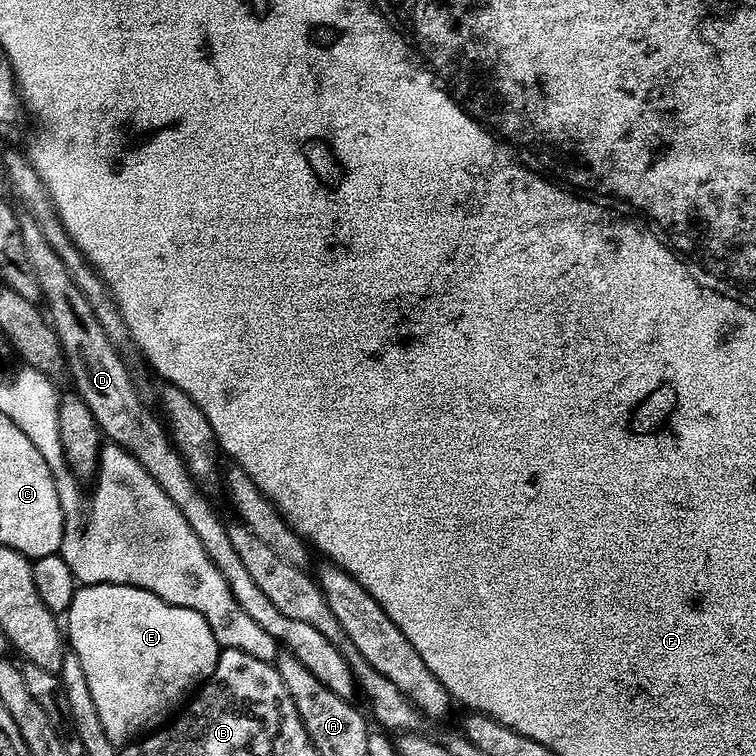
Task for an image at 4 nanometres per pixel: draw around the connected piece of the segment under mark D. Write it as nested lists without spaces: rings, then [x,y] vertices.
[[[27,214],[20,216],[20,225],[26,255],[30,257],[34,274],[38,277],[38,286],[48,322],[55,330],[58,342],[64,351],[67,375],[72,375],[72,380],[76,383],[75,395],[84,399],[86,406],[90,406],[90,414],[94,414],[101,433],[111,443],[118,445],[119,448],[125,448],[148,471],[150,478],[154,478],[154,482],[158,482],[158,486],[166,490],[166,498],[170,498],[170,502],[174,502],[174,506],[182,510],[182,518],[186,518],[186,522],[190,522],[190,530],[198,534],[198,542],[202,542],[202,550],[206,550],[210,562],[214,562],[222,578],[226,578],[230,586],[230,594],[234,594],[238,606],[242,606],[242,610],[246,610],[246,614],[250,614],[250,618],[254,618],[254,622],[258,622],[258,626],[262,626],[262,630],[266,630],[266,634],[270,634],[270,638],[274,638],[283,651],[289,652],[298,662],[302,662],[306,669],[310,670],[310,674],[318,678],[327,690],[333,691],[344,700],[355,701],[358,696],[356,676],[344,656],[319,630],[310,626],[310,622],[302,622],[298,618],[286,618],[286,614],[282,614],[282,610],[278,610],[278,606],[274,606],[274,602],[270,602],[270,598],[266,598],[266,594],[262,594],[262,590],[254,586],[250,573],[246,570],[246,566],[242,566],[234,545],[230,543],[228,524],[220,521],[220,516],[212,509],[211,502],[200,493],[201,485],[188,472],[188,467],[184,465],[184,460],[176,451],[176,446],[172,443],[165,425],[144,409],[144,404],[140,401],[135,386],[132,385],[128,368],[120,357],[121,349],[113,344],[106,330],[102,330],[94,310],[90,307],[90,302],[86,302],[82,290],[74,286],[74,278],[70,278],[70,270],[66,270],[62,258],[54,254],[54,246],[46,242],[46,237],[42,234],[42,226],[38,226],[38,222]]]

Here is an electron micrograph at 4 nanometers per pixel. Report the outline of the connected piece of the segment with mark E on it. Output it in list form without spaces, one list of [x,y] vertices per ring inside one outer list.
[[[129,584],[77,587],[66,619],[67,643],[86,674],[90,698],[94,698],[102,730],[106,730],[106,738],[117,746],[131,744],[141,734],[159,729],[210,678],[210,674],[214,674],[214,666],[222,651],[214,638],[214,630],[210,630],[206,618],[202,618],[198,610],[167,604],[158,598],[158,594]]]

